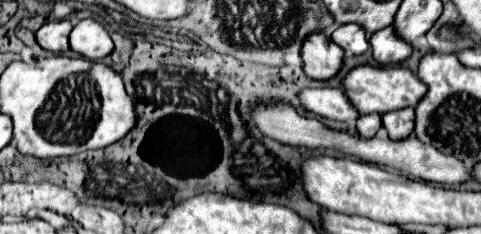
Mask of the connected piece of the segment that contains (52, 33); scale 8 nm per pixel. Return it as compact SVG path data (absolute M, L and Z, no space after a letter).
M64 19L64 21L52 21L52 23L46 23L42 25L38 31L36 31L36 41L48 49L48 51L56 51L56 53L62 53L62 51L68 51L68 35L72 31L72 23L70 19Z

